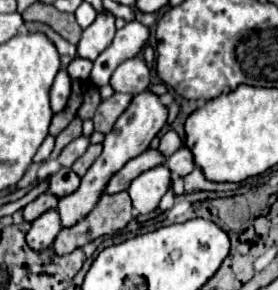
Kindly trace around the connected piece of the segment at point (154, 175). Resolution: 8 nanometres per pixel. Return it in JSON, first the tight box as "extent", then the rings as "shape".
{"extent":[128,165,170,215],"shape":[[[164,165],[144,171],[128,187],[134,209],[142,215],[154,211],[164,193],[168,191],[168,187],[170,187],[170,171]]]}

